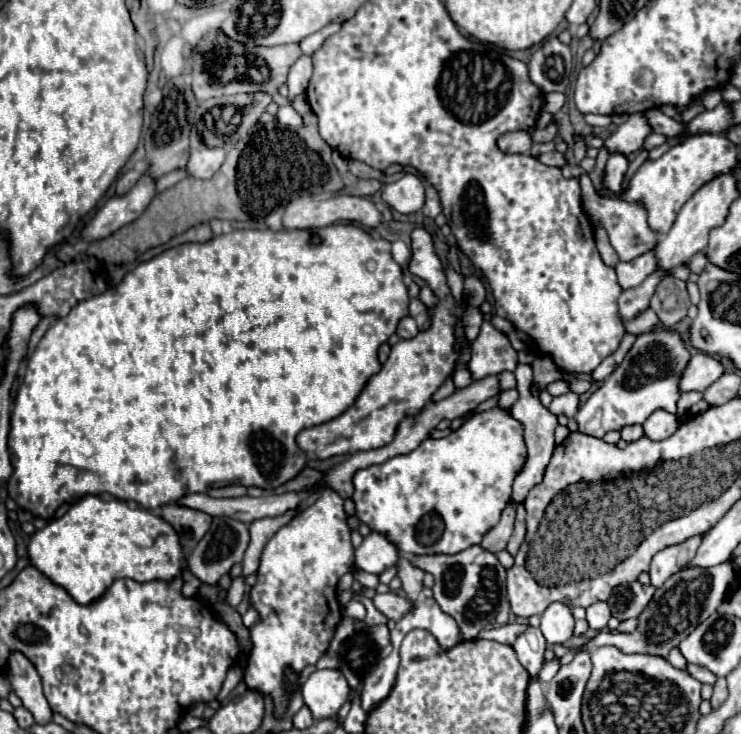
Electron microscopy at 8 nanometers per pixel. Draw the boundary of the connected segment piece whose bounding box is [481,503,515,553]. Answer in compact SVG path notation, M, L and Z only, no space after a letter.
M507 505L499 523L495 525L495 529L491 529L491 533L487 533L481 541L481 547L491 551L491 553L497 553L501 549L505 549L511 533L513 533L513 521L515 521L515 505Z

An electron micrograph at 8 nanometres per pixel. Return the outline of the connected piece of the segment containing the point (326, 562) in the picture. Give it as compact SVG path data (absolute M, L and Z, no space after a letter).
M323 489L319 499L299 515L281 527L265 545L257 585L251 589L253 607L263 621L251 629L253 649L245 669L245 681L249 687L273 697L279 717L285 715L289 703L283 689L283 669L291 665L295 671L303 671L305 665L317 663L329 649L329 639L341 619L335 581L355 567L355 549L351 545L344 500L333 489Z

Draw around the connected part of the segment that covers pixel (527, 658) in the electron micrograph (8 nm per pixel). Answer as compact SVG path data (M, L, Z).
M527 627L525 633L519 635L519 639L513 643L513 649L517 653L519 663L529 671L531 677L539 677L539 671L545 661L545 637L539 629Z

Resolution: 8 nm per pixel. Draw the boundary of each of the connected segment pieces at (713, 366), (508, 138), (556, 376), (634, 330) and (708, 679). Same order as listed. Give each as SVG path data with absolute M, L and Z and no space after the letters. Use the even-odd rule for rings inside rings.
M690 347L691 361L687 369L683 371L683 377L679 381L681 391L705 391L711 383L715 383L723 373L723 363L698 349Z
M511 131L511 133L503 133L497 145L505 153L529 153L533 141L529 131Z
M547 355L535 357L531 367L533 367L533 375L535 375L535 385L539 389L545 389L549 383L561 379L561 371L557 369L557 365Z
M649 307L643 313L639 313L639 317L635 317L635 321L623 321L623 327L625 327L627 333L637 335L637 333L643 333L643 331L651 331L657 323L659 323L659 317Z
M689 665L687 671L691 673L691 677L695 677L695 679L701 681L701 683L715 685L715 681L717 681L717 677L715 677L711 671L707 671L707 669L703 669L703 667L697 667L697 665Z

